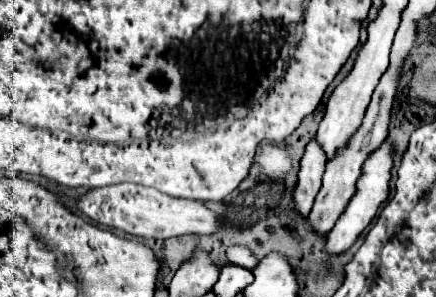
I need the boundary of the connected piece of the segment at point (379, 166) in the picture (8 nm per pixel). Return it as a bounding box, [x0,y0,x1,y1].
[327,139,395,255]

